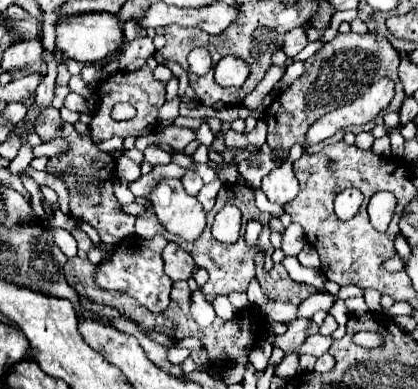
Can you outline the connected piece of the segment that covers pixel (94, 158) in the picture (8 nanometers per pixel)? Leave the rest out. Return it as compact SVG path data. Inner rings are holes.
M48 107L42 111L42 119L36 121L36 133L40 135L40 139L52 141L56 137L66 139L70 149L62 155L50 157L48 165L46 165L46 173L62 179L68 187L70 193L70 213L74 219L90 223L102 237L104 243L114 243L118 245L120 241L124 241L126 237L130 237L134 233L134 221L136 217L130 213L124 213L116 195L114 195L114 167L116 167L116 159L106 153L100 151L90 137L80 135L76 131L74 125L64 123L60 119L60 111L54 107Z

